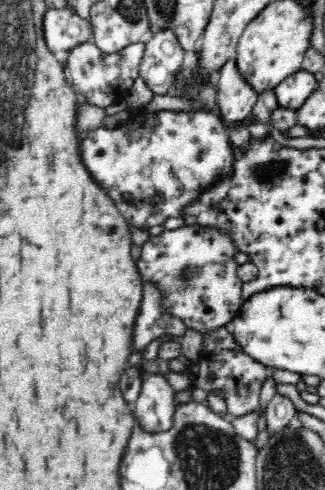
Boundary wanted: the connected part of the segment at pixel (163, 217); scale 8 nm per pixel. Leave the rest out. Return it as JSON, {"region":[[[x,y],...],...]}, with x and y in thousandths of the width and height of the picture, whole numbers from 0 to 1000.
{"region":[[[486,224],[455,229],[440,251],[403,243],[348,263],[305,257],[271,271],[246,306],[268,349],[357,414],[394,459],[455,473],[465,463],[505,459],[520,445],[557,445],[563,429],[622,394],[674,367],[714,359],[726,300],[711,294],[695,261],[665,227]]]}

